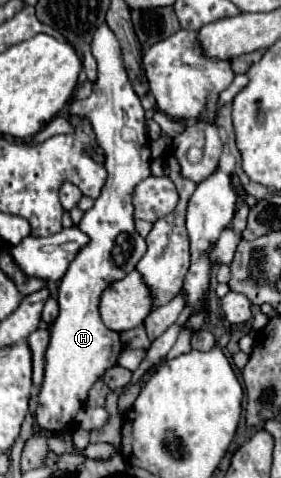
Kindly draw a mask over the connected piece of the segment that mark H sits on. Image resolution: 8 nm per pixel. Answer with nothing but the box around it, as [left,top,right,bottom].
[35,26,151,434]

